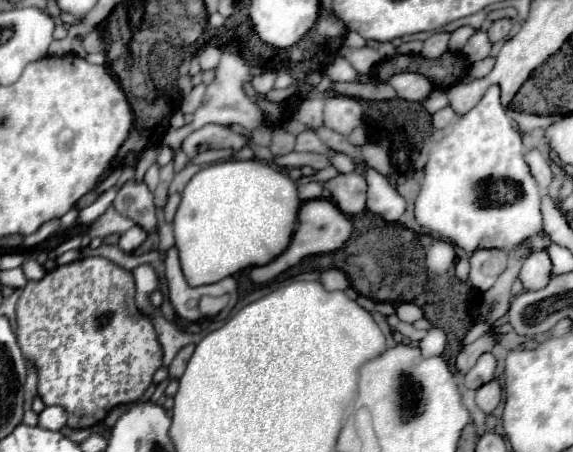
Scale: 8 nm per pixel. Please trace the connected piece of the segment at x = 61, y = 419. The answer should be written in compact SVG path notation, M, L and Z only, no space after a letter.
M45 407L43 413L39 415L39 427L51 429L51 431L61 431L67 425L67 411L63 407Z

